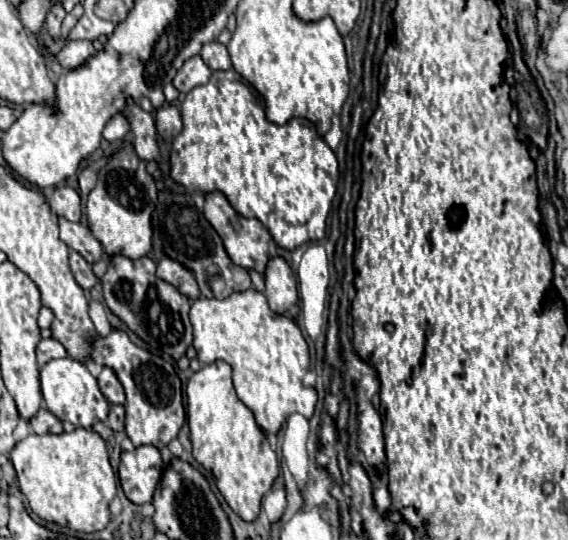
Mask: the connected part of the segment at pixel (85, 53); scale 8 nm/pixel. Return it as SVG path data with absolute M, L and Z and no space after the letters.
M69 41L57 55L57 61L63 65L65 71L71 71L83 65L93 55L95 55L95 49L91 41Z

